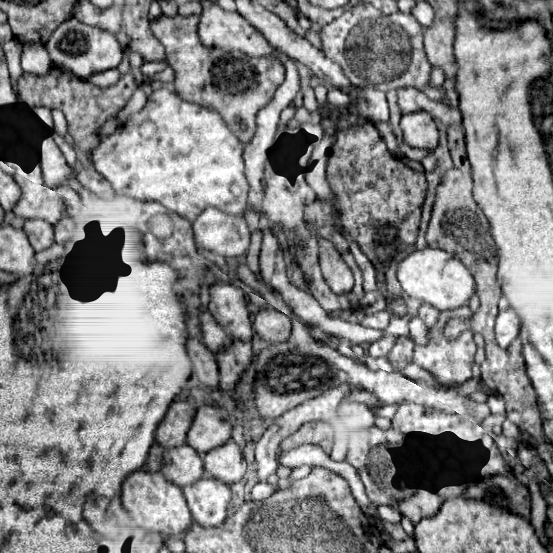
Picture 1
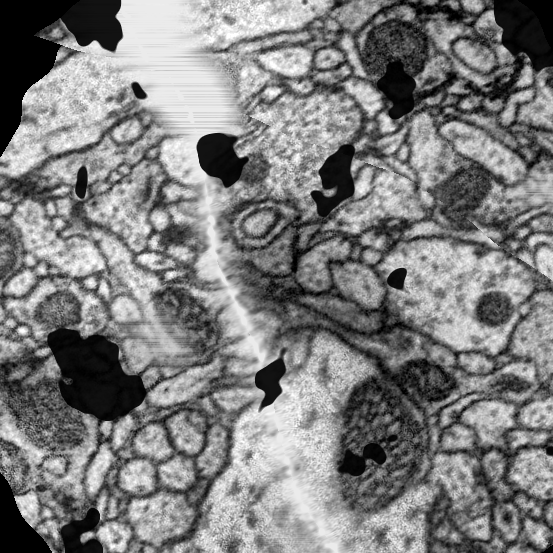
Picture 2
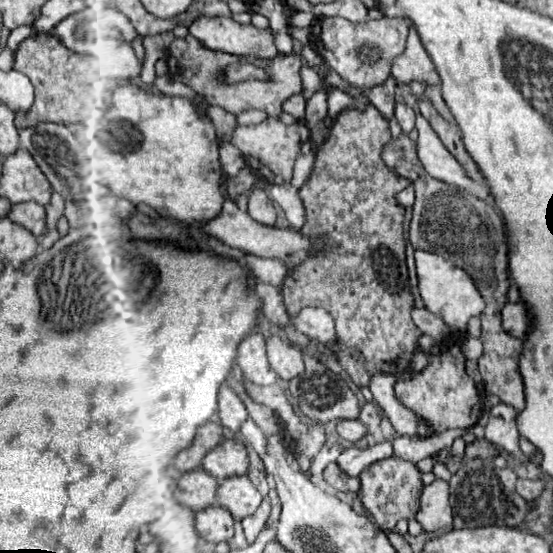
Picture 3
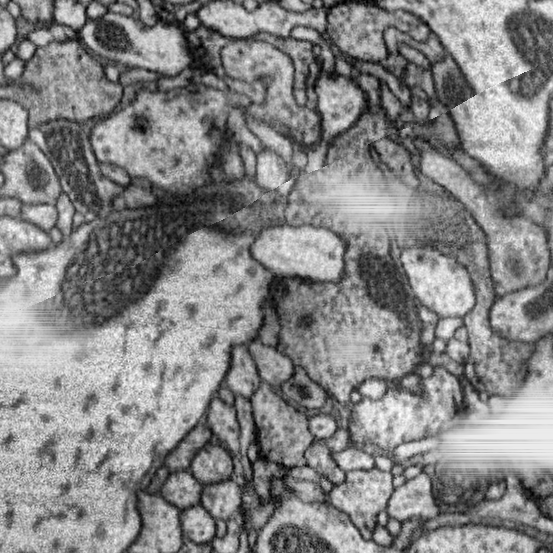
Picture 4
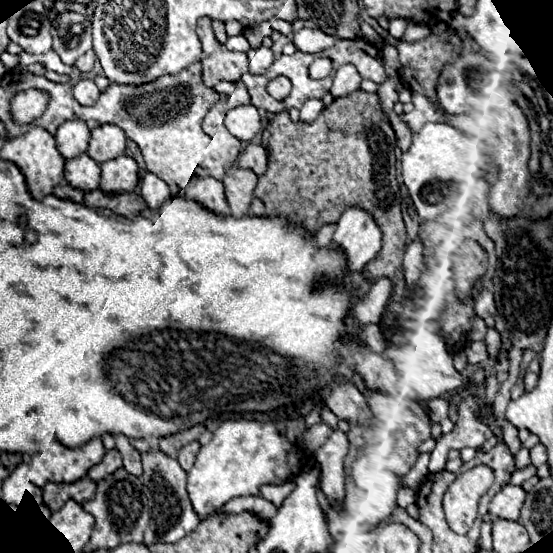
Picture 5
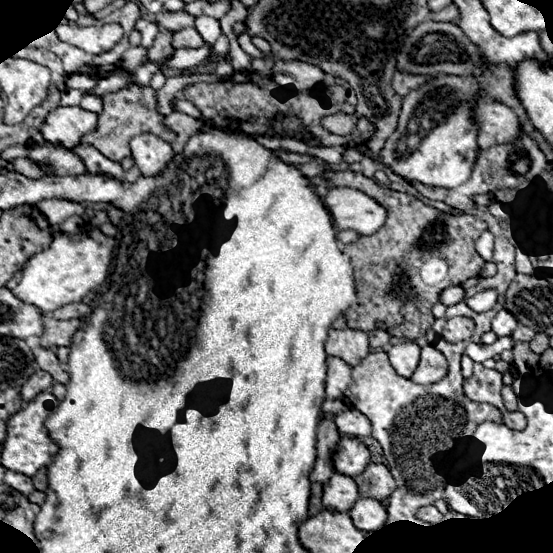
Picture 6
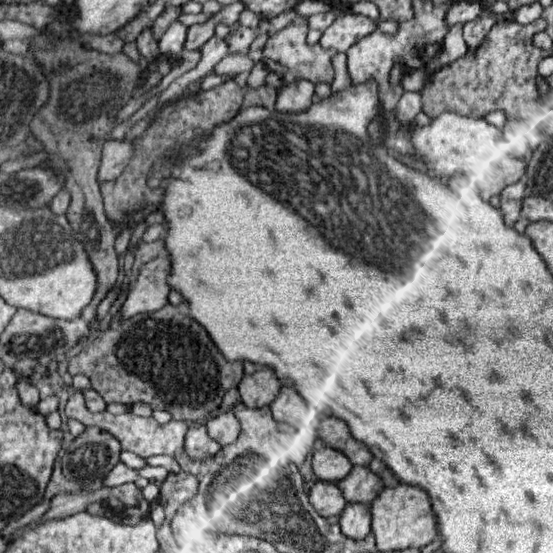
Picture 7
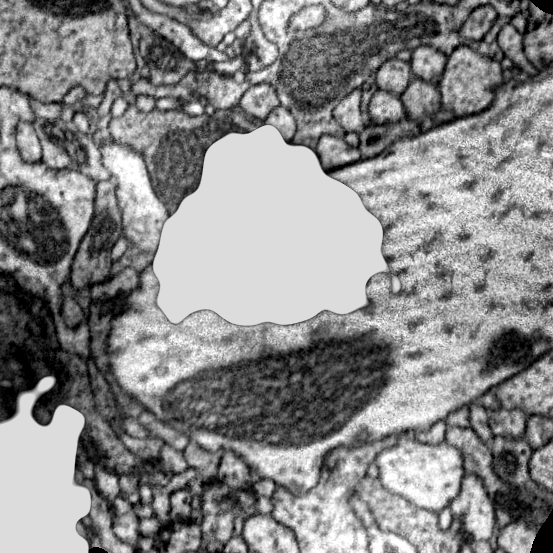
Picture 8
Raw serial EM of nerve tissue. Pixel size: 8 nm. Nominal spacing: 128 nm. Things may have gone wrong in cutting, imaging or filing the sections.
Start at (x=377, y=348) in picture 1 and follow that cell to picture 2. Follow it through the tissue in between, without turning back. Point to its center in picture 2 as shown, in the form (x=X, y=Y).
(x=175, y=250)

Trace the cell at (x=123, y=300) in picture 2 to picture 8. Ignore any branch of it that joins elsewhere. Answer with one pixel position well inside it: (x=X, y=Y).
(x=281, y=123)

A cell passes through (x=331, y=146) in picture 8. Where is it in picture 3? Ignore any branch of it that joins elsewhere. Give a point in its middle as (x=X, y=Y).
(x=251, y=359)

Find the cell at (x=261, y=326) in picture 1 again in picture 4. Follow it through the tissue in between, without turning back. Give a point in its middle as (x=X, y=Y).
(x=273, y=366)

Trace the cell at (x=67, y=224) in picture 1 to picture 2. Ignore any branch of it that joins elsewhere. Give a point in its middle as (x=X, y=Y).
(x=448, y=416)

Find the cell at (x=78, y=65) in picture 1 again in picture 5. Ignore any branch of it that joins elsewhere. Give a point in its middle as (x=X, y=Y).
(x=296, y=531)

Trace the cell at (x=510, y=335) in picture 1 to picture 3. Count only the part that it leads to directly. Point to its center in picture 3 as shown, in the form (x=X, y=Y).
(x=514, y=321)

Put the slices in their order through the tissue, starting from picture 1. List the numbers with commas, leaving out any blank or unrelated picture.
1, 2, 3, 4, 5, 6, 7, 8

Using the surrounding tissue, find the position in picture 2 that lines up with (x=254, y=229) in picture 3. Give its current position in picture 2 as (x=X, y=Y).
(x=342, y=258)

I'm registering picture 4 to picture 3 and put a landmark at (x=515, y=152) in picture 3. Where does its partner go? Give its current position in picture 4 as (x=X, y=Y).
(x=500, y=149)

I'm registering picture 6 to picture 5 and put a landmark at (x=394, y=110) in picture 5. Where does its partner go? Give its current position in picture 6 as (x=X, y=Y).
(x=462, y=214)

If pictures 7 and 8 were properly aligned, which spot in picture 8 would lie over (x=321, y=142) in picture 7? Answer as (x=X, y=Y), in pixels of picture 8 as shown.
(x=278, y=424)

